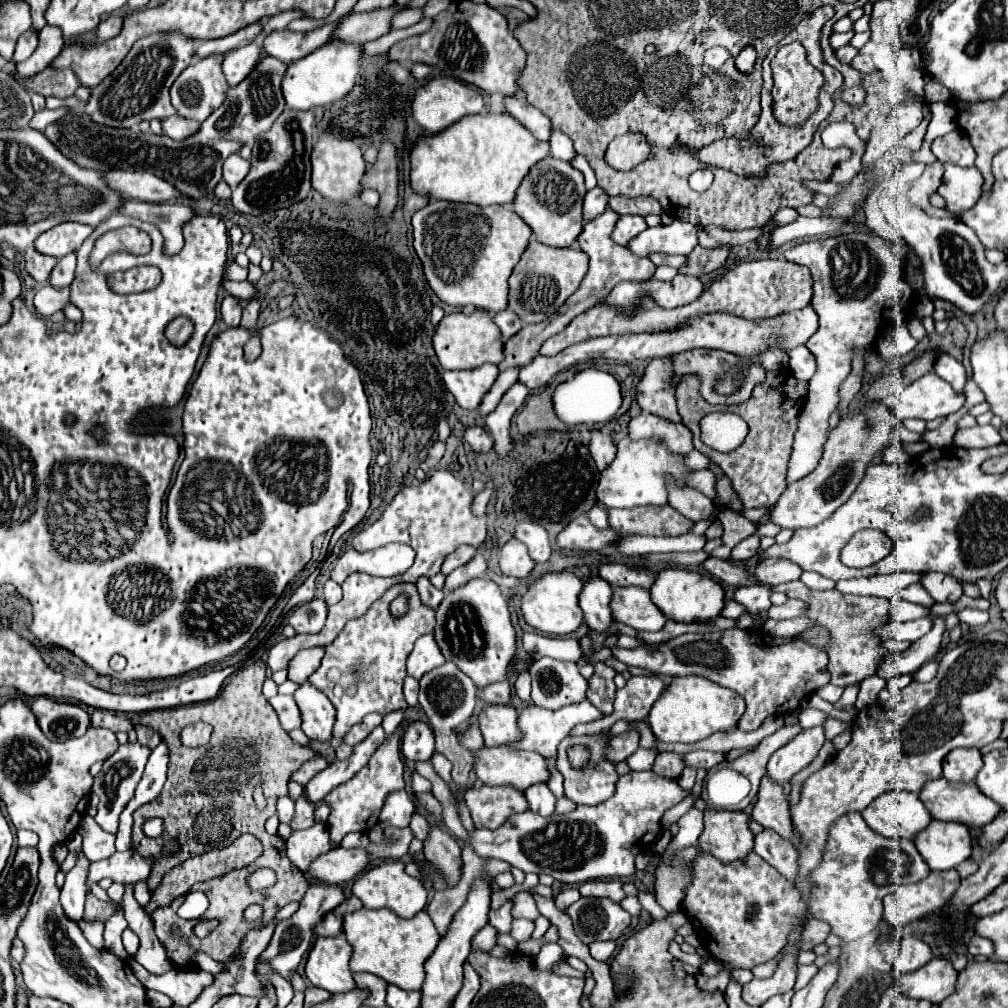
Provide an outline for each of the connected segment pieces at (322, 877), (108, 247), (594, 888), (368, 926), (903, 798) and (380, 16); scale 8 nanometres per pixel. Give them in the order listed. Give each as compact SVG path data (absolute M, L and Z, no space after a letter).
M332 849L324 855L318 855L306 873L314 877L318 883L346 883L358 877L370 859L364 849Z
M122 227L116 231L104 233L96 241L88 257L92 271L98 271L103 259L114 251L130 251L135 255L144 255L150 251L150 237L136 227Z
M612 879L612 881L586 881L578 887L582 897L608 897L612 901L622 901L624 891L622 891L622 881Z
M360 909L344 915L344 937L352 945L352 973L374 973L400 989L420 991L424 983L424 961L432 955L440 933L426 911L420 911L410 919L402 919L388 909Z
M886 791L862 811L862 817L870 829L892 839L912 839L932 821L918 795L906 791Z
M398 5L370 13L352 13L336 25L336 35L332 35L328 43L336 39L344 39L344 43L366 43L382 37L390 31L390 17L396 13L396 9Z

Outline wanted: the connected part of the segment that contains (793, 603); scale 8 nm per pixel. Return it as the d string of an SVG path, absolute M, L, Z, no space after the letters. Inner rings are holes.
M788 599L784 605L780 607L770 607L768 609L768 619L790 619L790 617L800 617L804 615L804 603L798 599Z

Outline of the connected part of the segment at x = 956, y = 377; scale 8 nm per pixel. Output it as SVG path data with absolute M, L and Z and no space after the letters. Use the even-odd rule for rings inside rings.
M942 353L934 365L934 373L938 373L942 379L946 379L954 391L960 391L960 395L964 395L964 385L966 385L966 371L962 367L962 363L958 363L956 359L952 359L950 355Z

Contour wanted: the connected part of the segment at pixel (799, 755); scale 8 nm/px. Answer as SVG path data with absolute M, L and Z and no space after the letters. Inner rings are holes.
M812 727L804 729L790 743L772 753L768 761L768 775L778 783L788 783L794 773L804 769L824 745L824 729Z

